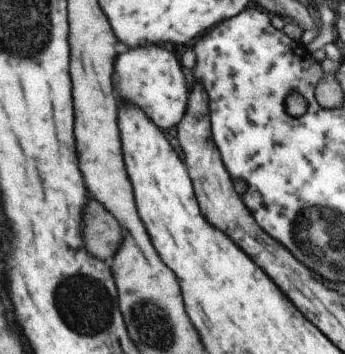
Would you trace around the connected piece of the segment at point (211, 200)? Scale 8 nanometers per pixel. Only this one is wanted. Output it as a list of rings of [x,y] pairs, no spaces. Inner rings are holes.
[[[194,82],[193,90],[190,91],[190,100],[185,116],[182,118],[182,124],[178,124],[176,134],[178,134],[178,146],[182,156],[186,156],[186,168],[190,168],[190,176],[194,176],[194,188],[198,188],[198,200],[202,200],[202,212],[210,216],[210,224],[214,224],[220,232],[226,232],[232,240],[238,240],[266,272],[270,272],[270,280],[314,320],[320,328],[320,310],[314,306],[314,302],[308,298],[308,284],[312,284],[314,273],[299,260],[294,258],[293,253],[283,246],[279,241],[274,240],[269,234],[266,234],[256,221],[252,218],[251,211],[246,208],[242,202],[241,196],[234,191],[232,179],[223,165],[219,150],[214,148],[214,142],[211,130],[211,117],[209,112],[209,100],[207,92],[200,83]]]

